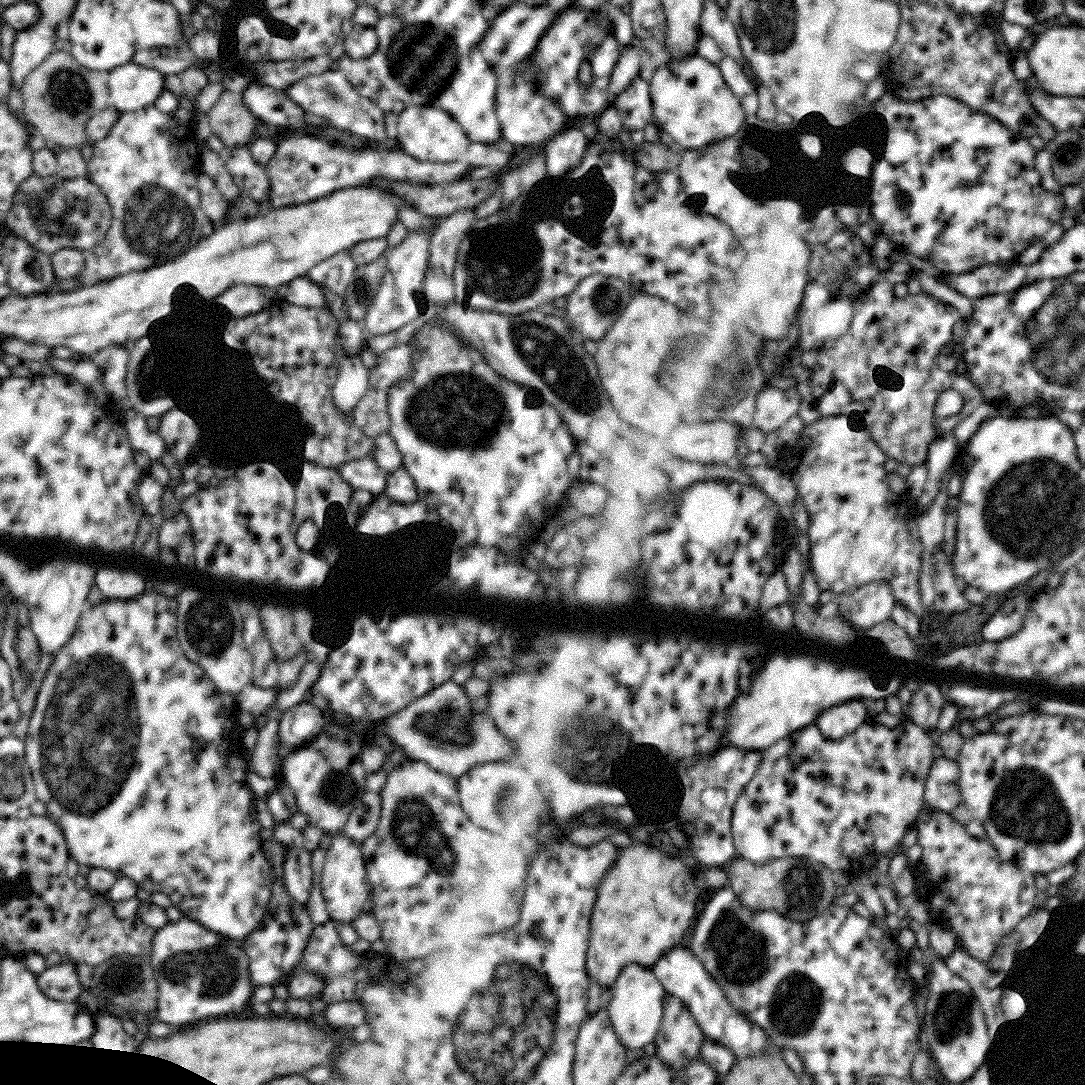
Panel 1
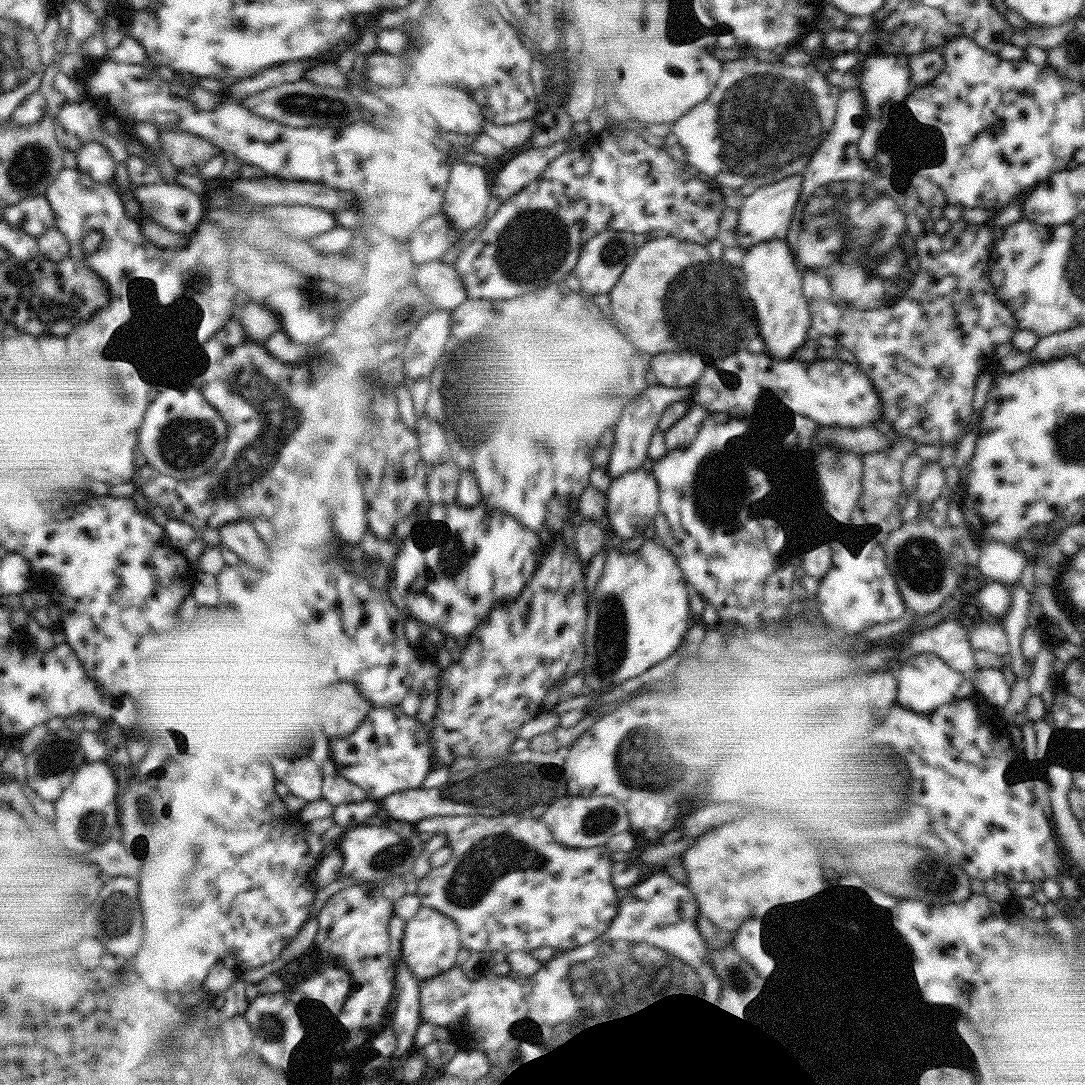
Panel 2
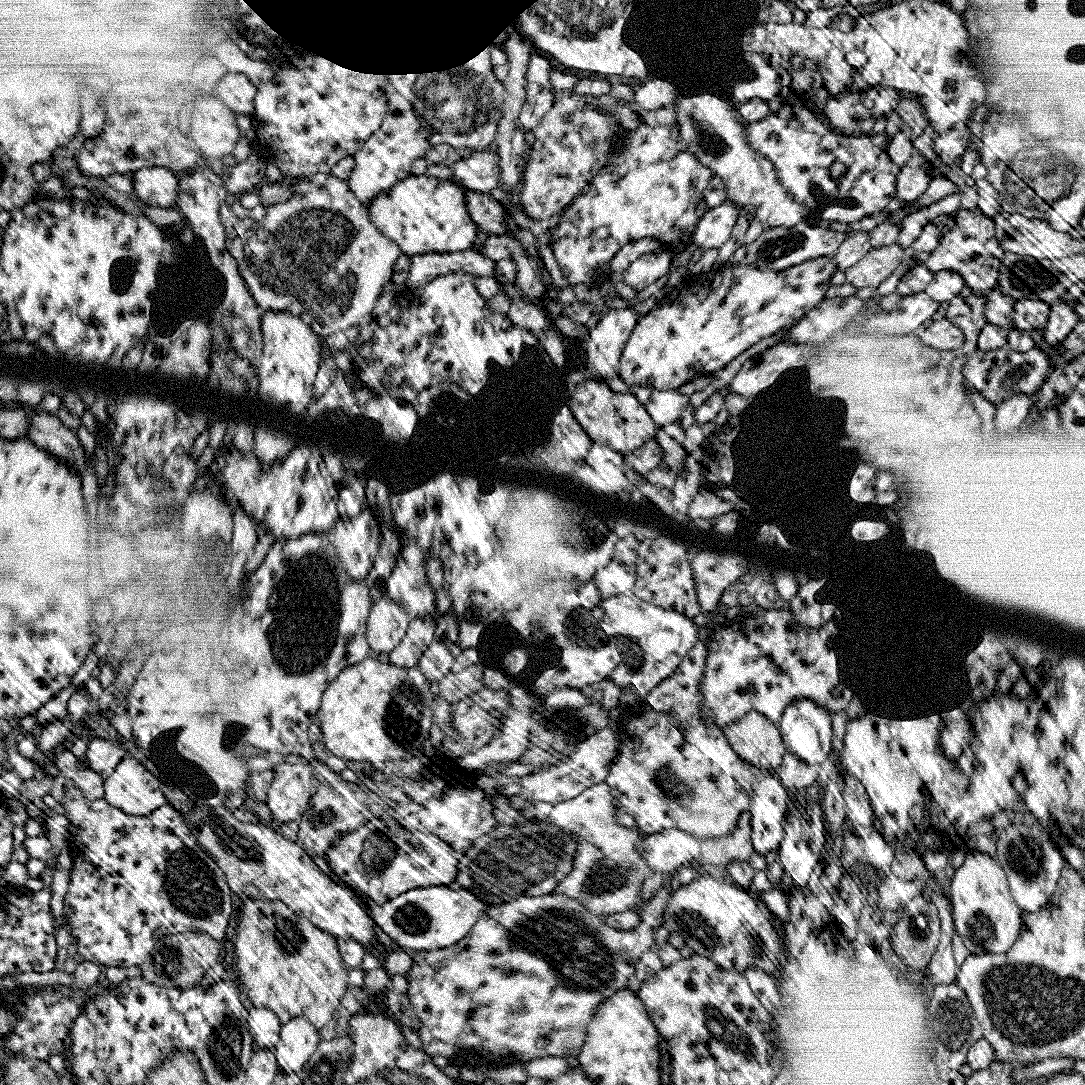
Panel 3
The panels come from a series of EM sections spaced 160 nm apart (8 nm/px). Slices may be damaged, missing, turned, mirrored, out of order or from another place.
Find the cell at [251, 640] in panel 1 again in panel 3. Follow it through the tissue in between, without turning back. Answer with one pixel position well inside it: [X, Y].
[739, 844]

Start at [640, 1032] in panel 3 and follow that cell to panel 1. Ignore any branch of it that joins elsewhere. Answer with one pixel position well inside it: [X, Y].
[344, 878]

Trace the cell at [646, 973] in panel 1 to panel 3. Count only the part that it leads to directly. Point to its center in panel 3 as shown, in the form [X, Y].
[296, 1042]

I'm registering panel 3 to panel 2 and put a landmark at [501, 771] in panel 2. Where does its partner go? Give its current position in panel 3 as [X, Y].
[538, 830]

